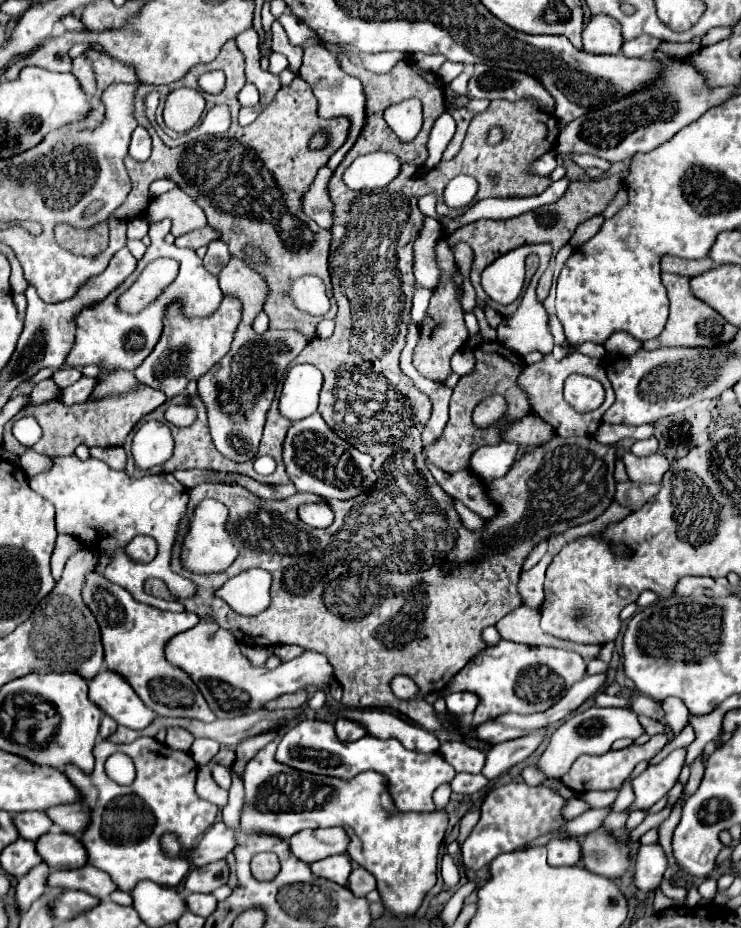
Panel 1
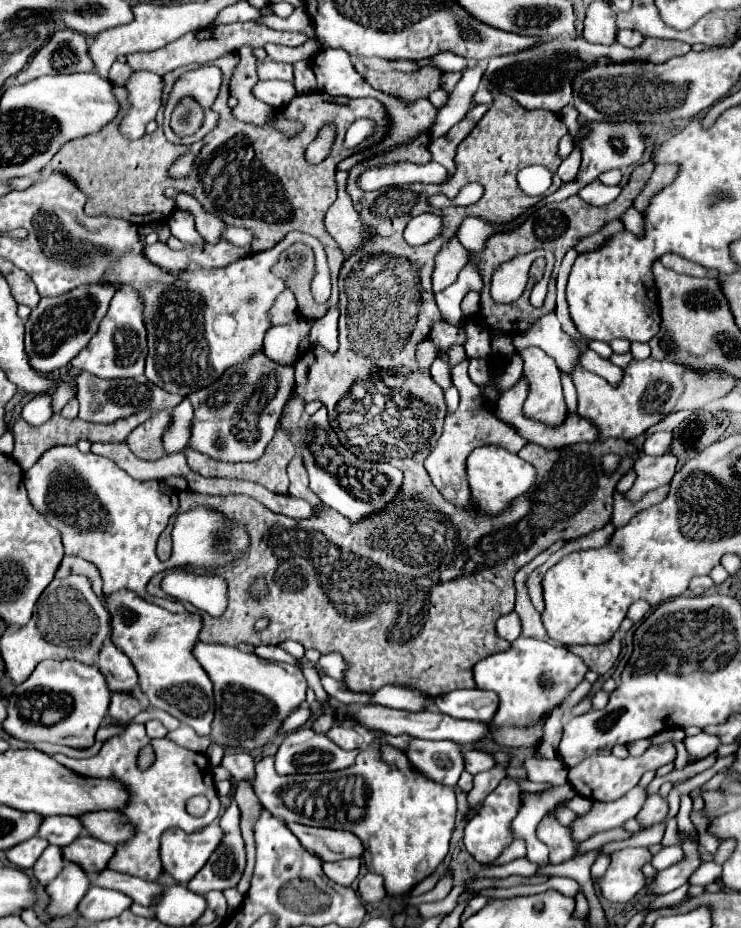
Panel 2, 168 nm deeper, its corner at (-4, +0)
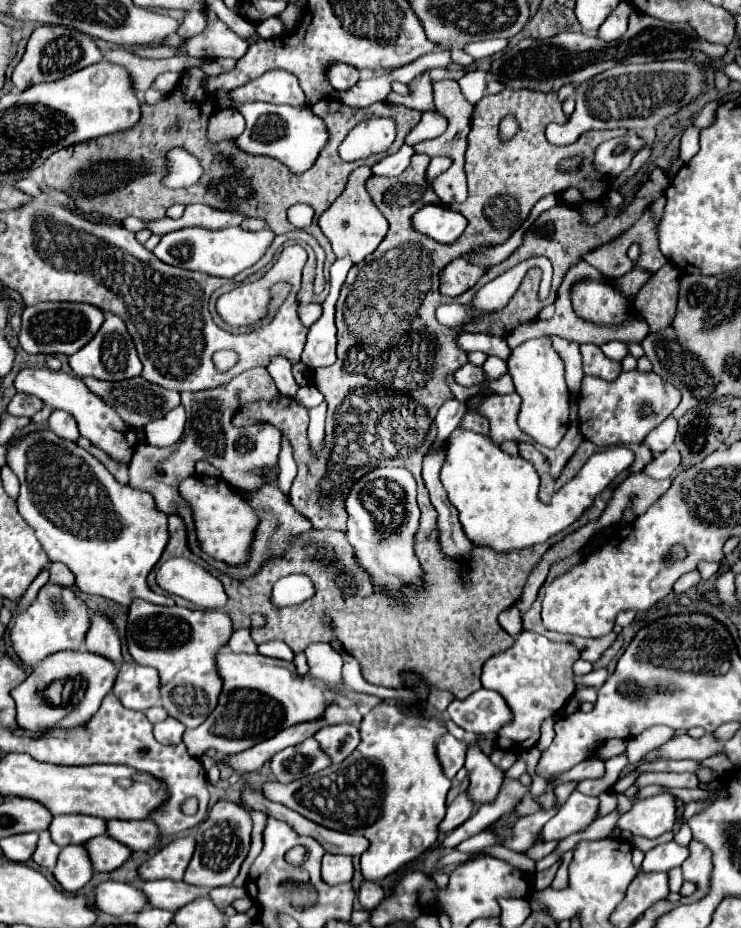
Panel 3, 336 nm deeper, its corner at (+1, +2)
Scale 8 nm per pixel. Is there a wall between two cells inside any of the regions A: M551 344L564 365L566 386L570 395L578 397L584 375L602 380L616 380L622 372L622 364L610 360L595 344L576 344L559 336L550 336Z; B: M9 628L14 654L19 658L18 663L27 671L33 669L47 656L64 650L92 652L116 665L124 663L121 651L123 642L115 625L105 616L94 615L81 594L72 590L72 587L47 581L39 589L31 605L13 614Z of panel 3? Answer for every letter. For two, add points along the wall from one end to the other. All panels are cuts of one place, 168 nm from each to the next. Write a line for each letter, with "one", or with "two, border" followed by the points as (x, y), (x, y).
A: two, border (580, 345), (581, 367), (584, 374)
B: two, border (94, 615), (90, 619), (90, 626), (84, 638), (84, 650)

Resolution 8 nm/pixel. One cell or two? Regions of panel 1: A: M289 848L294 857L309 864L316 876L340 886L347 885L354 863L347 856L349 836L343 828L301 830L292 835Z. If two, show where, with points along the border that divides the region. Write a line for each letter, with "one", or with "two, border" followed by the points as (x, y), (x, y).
A: two, border (346, 853), (328, 855), (321, 859), (316, 859), (309, 864)

